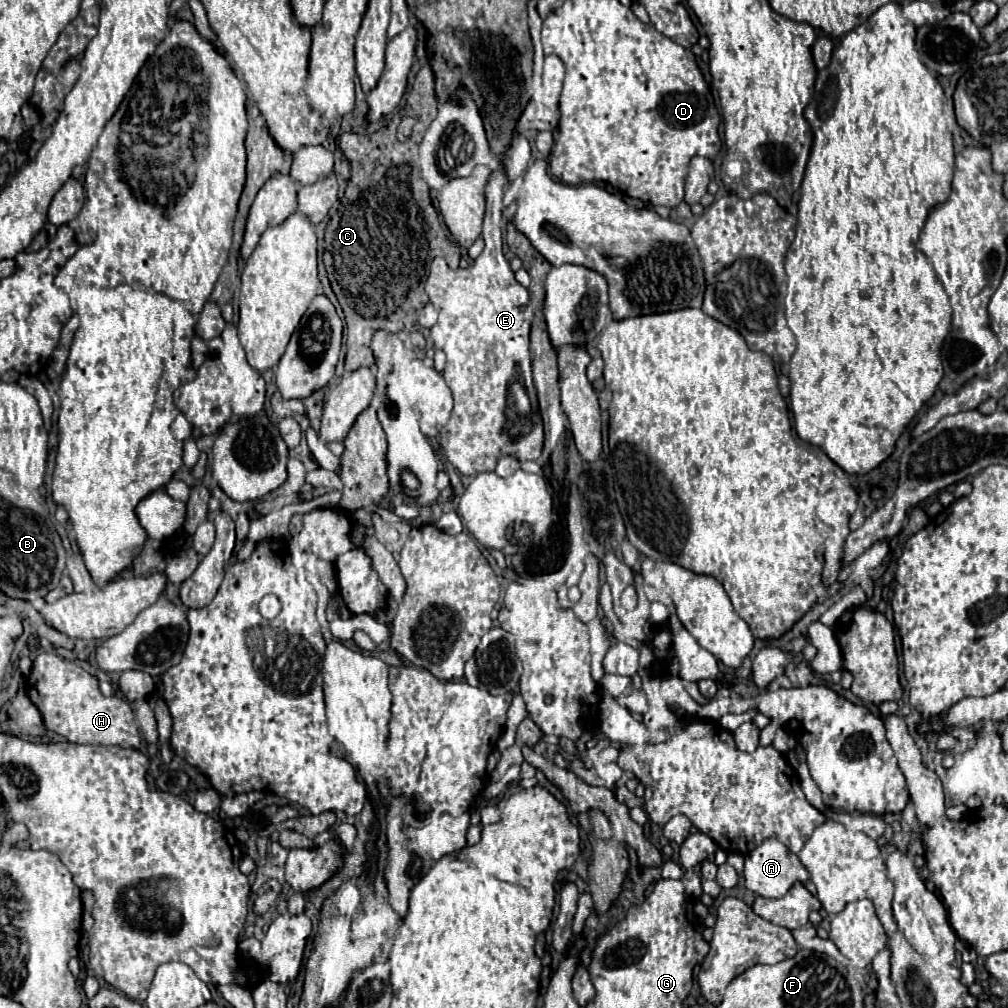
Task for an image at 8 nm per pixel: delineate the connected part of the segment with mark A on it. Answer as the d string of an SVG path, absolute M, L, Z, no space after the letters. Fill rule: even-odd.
M765 839L765 843L761 843L759 847L755 847L747 857L745 857L745 887L761 897L767 899L779 899L783 897L795 883L807 883L809 881L809 873L807 869L801 865L799 857L791 851L787 851L787 847L777 841L777 839Z

